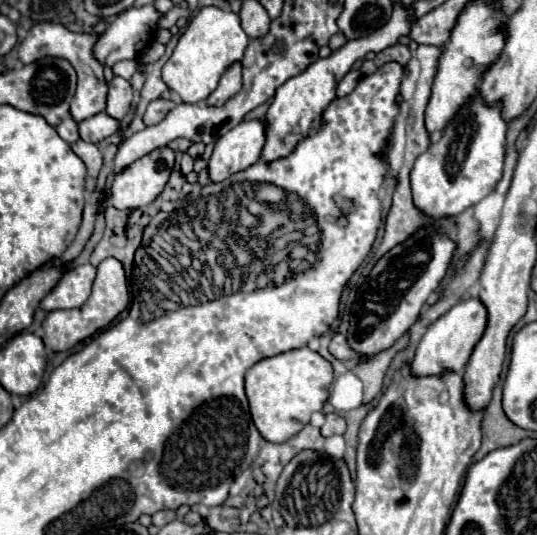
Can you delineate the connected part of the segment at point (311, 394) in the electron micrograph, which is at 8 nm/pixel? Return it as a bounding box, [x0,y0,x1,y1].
[245,348,331,444]

